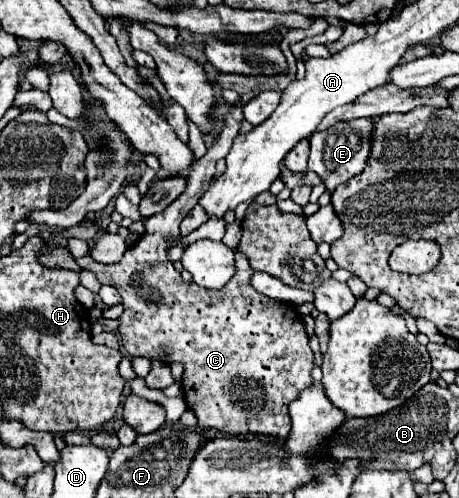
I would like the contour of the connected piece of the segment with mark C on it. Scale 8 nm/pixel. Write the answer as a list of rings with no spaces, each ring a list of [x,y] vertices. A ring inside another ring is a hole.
[[[237,103],[231,111],[223,117],[223,129],[215,137],[211,149],[201,157],[195,159],[191,165],[191,173],[187,177],[187,189],[175,203],[161,211],[159,215],[151,215],[145,219],[147,235],[131,245],[123,259],[115,265],[103,265],[93,261],[91,255],[75,259],[81,269],[95,273],[101,283],[109,283],[119,289],[123,297],[123,315],[119,317],[119,333],[123,347],[133,357],[149,357],[163,363],[183,363],[183,393],[187,407],[195,413],[199,427],[215,429],[229,435],[271,435],[279,441],[285,441],[291,429],[289,419],[289,403],[307,387],[313,385],[311,369],[313,369],[313,351],[309,347],[309,337],[305,333],[305,325],[297,313],[297,309],[289,303],[279,303],[275,299],[267,299],[259,295],[249,283],[253,269],[249,267],[247,255],[237,251],[237,271],[233,279],[223,289],[205,289],[197,283],[185,283],[181,275],[175,271],[173,263],[167,259],[167,241],[165,237],[179,237],[179,223],[183,217],[197,205],[199,195],[207,191],[211,179],[215,177],[215,163],[221,157],[227,157],[233,139],[239,135],[243,123],[243,105]]]

